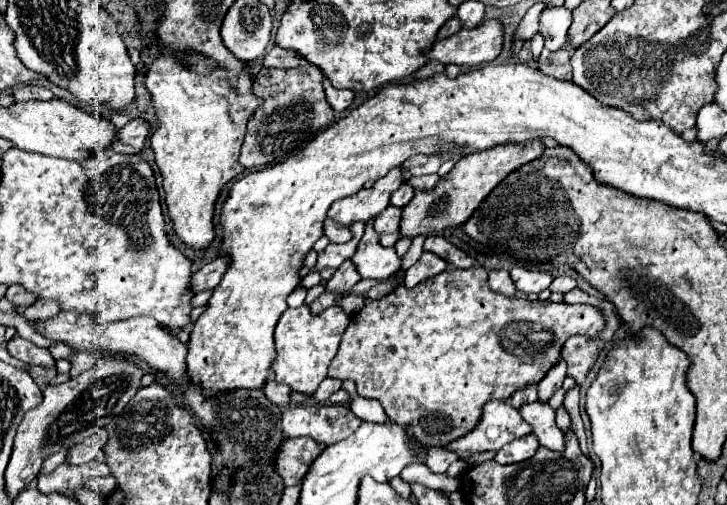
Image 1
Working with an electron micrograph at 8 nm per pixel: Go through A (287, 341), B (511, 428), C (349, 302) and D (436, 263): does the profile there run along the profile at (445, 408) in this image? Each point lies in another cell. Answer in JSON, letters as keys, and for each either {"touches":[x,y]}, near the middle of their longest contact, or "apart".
{"A":{"touches":[338,347]},"B":{"touches":[478,419]},"C":{"touches":[360,309]},"D":{"touches":[423,281]}}

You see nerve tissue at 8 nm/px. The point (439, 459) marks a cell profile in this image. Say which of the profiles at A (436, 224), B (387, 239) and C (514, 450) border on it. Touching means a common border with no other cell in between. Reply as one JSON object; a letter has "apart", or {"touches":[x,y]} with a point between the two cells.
{"A":"apart","B":"apart","C":"apart"}

